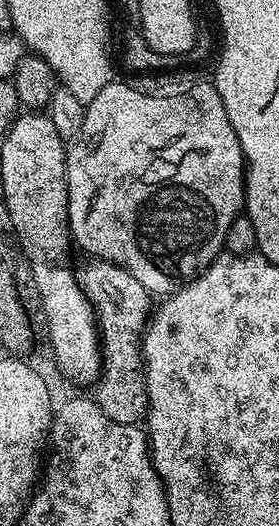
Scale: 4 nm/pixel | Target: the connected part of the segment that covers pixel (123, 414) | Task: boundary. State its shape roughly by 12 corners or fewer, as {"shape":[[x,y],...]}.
{"shape":[[125,268],[75,270],[95,310],[96,404],[117,424],[147,416],[143,332],[153,295]]}

